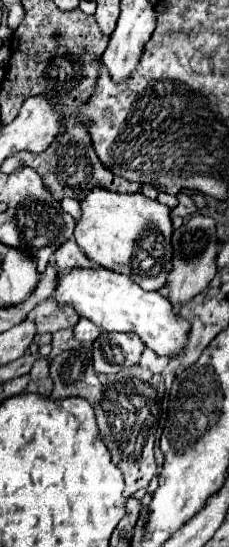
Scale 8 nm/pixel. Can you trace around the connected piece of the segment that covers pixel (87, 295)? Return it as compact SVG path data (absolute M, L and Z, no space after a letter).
M104 267L74 269L68 275L60 273L54 297L64 303L74 303L76 313L94 321L102 331L136 333L142 343L160 357L172 359L180 355L188 343L190 321L182 319L162 293L144 291L128 275L112 273Z

